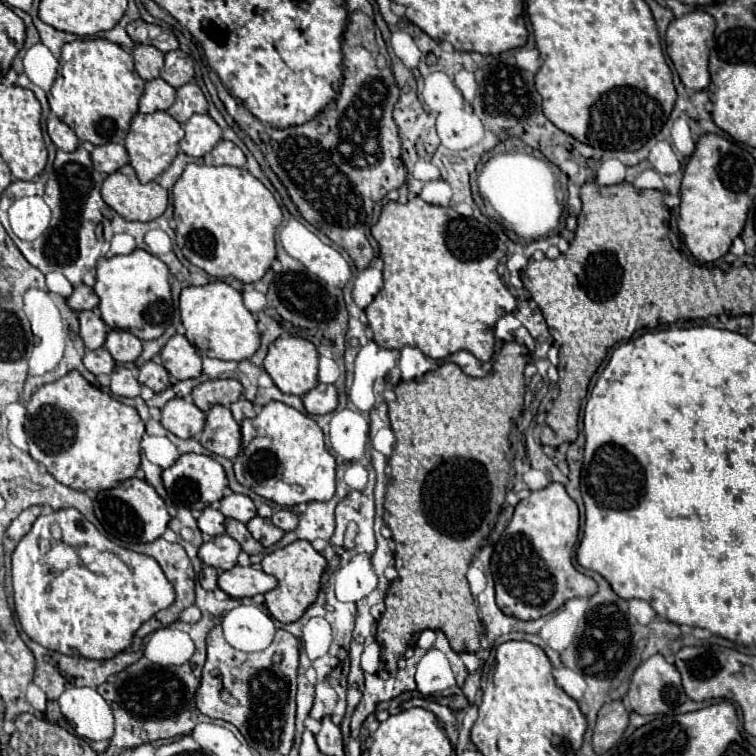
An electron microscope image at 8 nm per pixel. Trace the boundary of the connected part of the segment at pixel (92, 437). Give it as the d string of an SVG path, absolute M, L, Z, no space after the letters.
M70 371L68 375L60 377L54 383L42 385L26 403L28 415L26 415L26 435L28 435L28 453L34 461L42 463L48 473L64 483L70 489L76 491L104 491L112 489L118 483L134 477L134 473L140 467L140 441L144 435L144 423L134 411L134 407L128 407L120 403L110 393L104 393L102 389L90 385L78 371Z

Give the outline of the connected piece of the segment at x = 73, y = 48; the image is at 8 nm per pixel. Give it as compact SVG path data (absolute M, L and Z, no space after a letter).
M80 39L80 41L66 43L62 47L60 71L48 93L48 103L52 113L60 117L68 127L72 127L80 141L90 141L92 145L124 143L130 129L130 121L138 111L138 99L142 91L144 91L144 81L136 73L130 53L122 51L122 47L106 39Z

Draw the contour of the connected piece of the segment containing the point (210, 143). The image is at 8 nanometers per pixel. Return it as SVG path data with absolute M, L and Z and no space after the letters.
M192 115L182 127L186 135L180 141L180 149L190 157L206 157L222 139L222 131L210 115Z

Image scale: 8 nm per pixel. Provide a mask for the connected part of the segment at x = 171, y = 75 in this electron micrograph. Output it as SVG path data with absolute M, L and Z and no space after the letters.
M180 49L166 53L166 63L164 63L164 69L162 69L160 77L176 89L182 87L184 83L188 83L194 77L192 59Z

